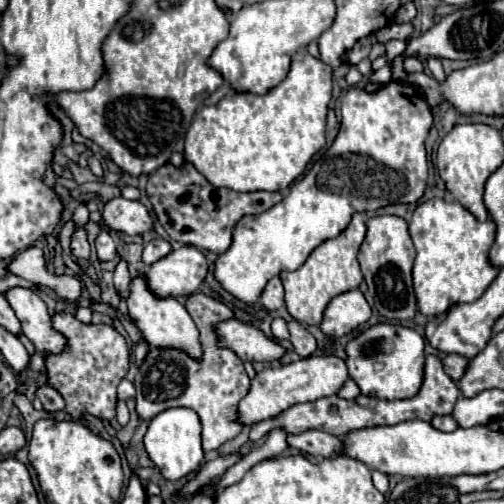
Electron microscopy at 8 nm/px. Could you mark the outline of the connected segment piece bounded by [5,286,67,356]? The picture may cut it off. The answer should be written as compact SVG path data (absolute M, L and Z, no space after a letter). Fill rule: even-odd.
M15 286L5 292L5 298L19 318L21 330L35 344L37 352L45 356L51 352L61 352L65 348L67 340L63 340L63 336L59 336L59 332L51 328L47 306L35 290Z

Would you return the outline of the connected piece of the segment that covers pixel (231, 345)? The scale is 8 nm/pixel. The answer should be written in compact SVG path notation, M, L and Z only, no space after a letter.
M223 320L215 324L217 346L233 350L241 360L249 362L271 362L283 356L283 348L267 338L257 326L239 322L239 320Z

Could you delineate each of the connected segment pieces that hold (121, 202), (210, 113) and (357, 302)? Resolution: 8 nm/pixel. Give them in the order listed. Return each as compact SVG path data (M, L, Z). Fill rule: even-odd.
M117 196L103 206L101 224L123 234L143 234L153 228L147 208L141 202L125 200L123 196Z
M295 52L287 78L265 96L231 94L213 106L201 108L195 114L185 138L185 160L191 162L215 186L225 186L237 192L285 192L293 180L305 172L313 154L325 146L325 116L331 102L331 86L333 66L313 58L307 52Z
M349 290L327 304L319 330L327 336L345 336L359 324L365 324L369 316L371 308L361 290Z

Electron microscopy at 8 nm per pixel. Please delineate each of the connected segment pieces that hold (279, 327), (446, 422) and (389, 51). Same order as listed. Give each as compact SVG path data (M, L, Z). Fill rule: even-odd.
M275 318L271 324L271 330L275 334L275 338L279 340L287 340L289 338L289 330L287 330L287 322L283 318Z
M449 414L449 416L435 416L431 420L431 424L437 428L437 430L443 430L443 432L453 432L457 428L457 422L455 418Z
M391 40L385 44L387 60L391 62L393 58L397 58L406 48L406 41Z

